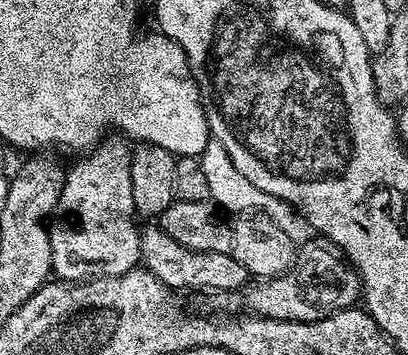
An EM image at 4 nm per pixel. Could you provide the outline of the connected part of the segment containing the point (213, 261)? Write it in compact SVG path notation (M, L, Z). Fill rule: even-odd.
M143 227L142 233L142 258L141 263L156 278L160 278L160 282L164 282L167 288L171 290L179 290L178 288L191 288L194 292L202 292L205 288L211 288L214 292L234 292L245 289L248 284L248 273L244 266L240 266L240 262L236 262L236 258L229 252L193 252L184 246L180 246L180 242L176 242L176 238L172 238L161 227L154 228Z

